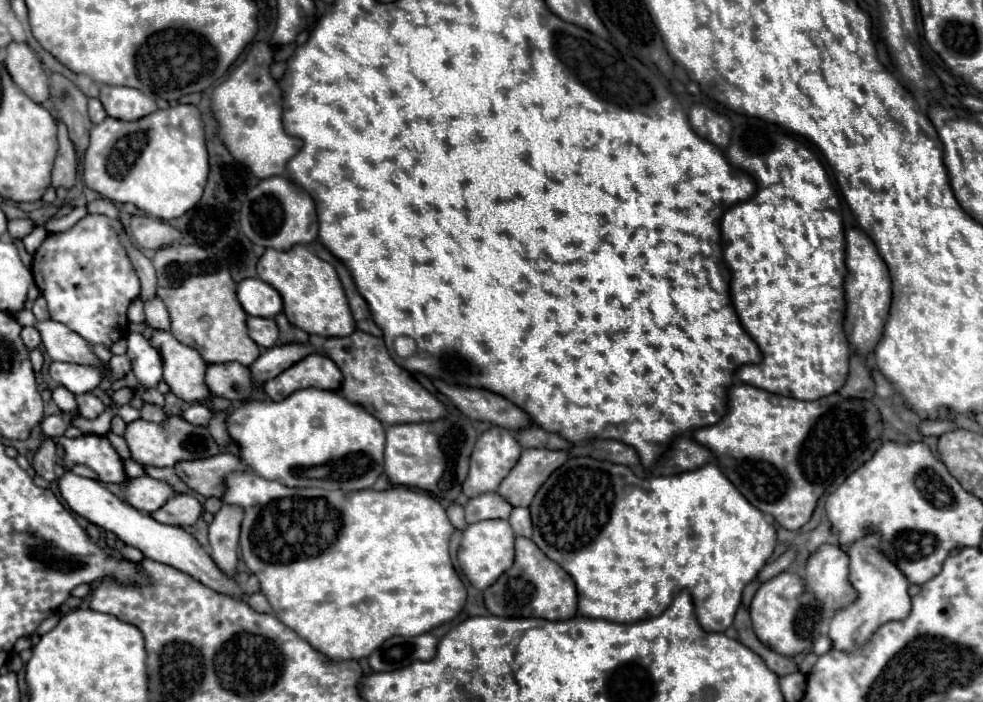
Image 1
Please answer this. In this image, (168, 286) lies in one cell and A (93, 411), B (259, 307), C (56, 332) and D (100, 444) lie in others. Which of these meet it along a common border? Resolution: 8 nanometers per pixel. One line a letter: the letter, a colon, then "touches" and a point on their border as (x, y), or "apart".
A: apart
B: touches (239, 302)
C: apart
D: apart

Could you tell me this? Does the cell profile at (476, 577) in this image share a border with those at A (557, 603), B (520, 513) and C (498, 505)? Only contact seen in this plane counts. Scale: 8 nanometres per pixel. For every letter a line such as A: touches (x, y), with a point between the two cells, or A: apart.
A: touches (508, 568)
B: touches (511, 527)
C: touches (488, 519)

